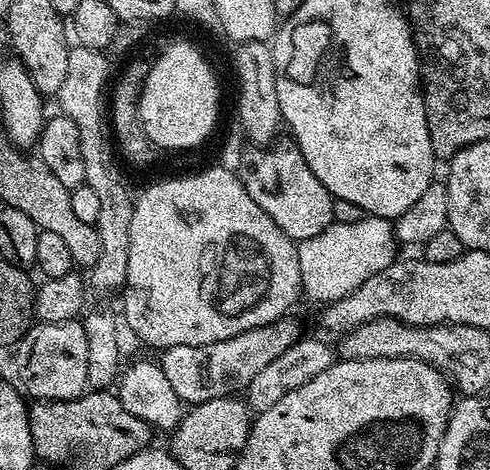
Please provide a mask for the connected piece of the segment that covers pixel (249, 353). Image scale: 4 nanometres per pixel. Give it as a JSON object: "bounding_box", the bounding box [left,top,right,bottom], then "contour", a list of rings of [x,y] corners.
{"bounding_box":[158,317,303,404],"contour":[[[283,317],[275,323],[236,333],[236,337],[228,337],[224,341],[212,341],[212,345],[167,347],[159,354],[158,364],[183,404],[210,403],[213,399],[237,396],[245,392],[264,365],[276,361],[284,349],[303,338],[301,325],[290,318]]]}

